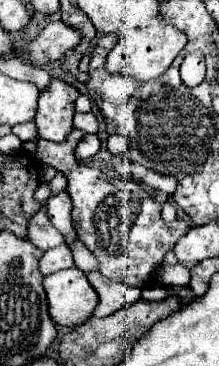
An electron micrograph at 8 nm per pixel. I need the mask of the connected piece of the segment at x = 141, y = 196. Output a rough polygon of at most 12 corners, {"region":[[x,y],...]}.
{"region":[[37,142],[63,172],[73,228],[111,280],[149,288],[191,226],[165,222],[135,180],[79,166]]}

